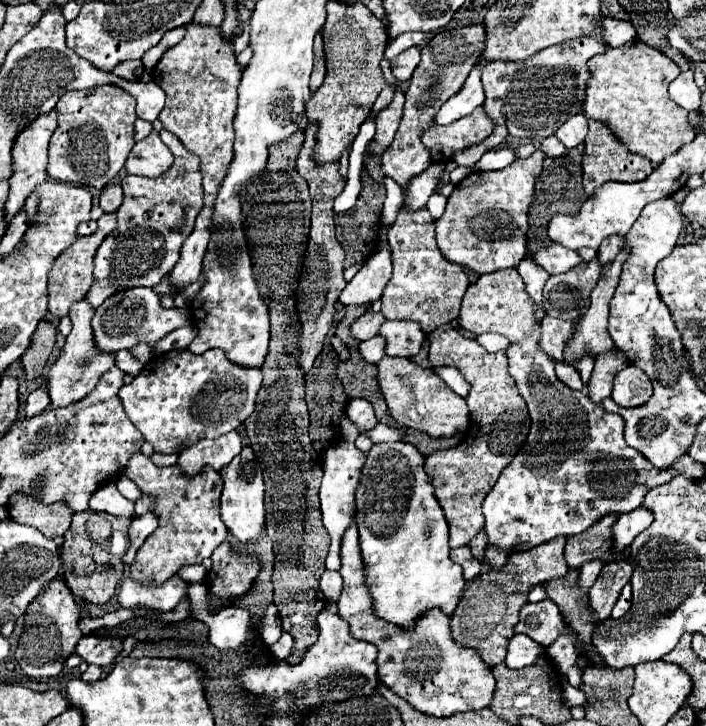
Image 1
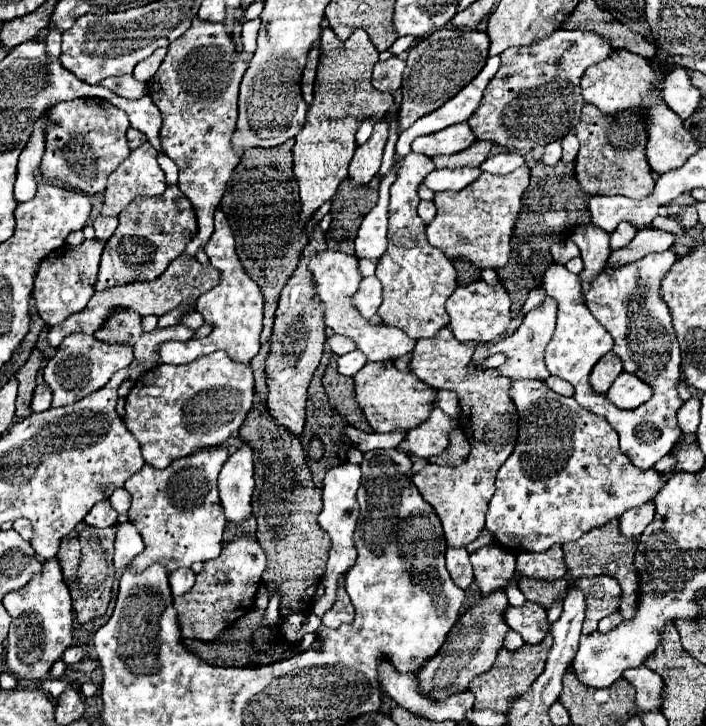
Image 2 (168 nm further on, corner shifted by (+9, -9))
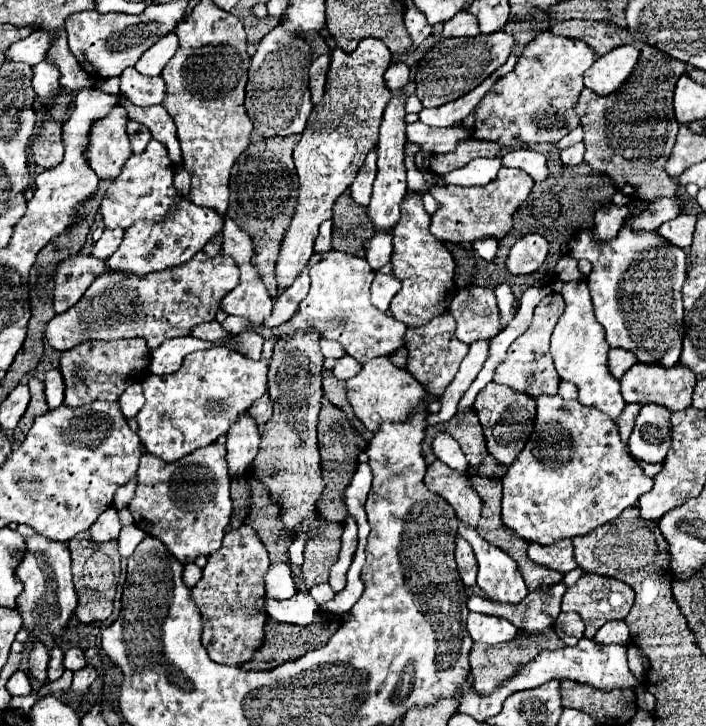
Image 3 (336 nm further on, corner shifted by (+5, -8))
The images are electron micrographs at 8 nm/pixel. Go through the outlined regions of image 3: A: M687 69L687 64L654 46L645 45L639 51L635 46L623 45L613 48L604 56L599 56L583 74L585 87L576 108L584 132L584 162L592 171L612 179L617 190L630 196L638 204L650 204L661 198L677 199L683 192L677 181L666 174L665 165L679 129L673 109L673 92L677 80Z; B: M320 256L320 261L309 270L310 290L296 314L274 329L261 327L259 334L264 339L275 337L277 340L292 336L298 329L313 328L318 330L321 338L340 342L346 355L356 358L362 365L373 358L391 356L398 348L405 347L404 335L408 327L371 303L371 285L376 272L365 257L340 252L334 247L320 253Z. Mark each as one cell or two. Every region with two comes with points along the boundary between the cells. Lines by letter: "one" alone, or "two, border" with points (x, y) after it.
A: two, border (641, 51), (633, 70), (611, 93), (599, 95), (585, 87)
B: one

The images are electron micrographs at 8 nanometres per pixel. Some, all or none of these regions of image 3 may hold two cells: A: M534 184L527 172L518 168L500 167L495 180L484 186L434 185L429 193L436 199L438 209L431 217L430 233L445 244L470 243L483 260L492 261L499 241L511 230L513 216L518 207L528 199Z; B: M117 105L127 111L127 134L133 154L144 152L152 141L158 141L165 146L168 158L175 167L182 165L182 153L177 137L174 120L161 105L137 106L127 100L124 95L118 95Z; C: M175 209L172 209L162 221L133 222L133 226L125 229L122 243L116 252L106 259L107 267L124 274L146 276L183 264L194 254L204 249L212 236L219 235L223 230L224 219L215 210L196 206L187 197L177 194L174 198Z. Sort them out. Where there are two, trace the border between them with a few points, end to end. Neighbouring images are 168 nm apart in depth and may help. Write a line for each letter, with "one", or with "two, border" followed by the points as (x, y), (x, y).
A: two, border (498, 241), (494, 237), (485, 237), (472, 244)
B: two, border (129, 119), (143, 123), (150, 132), (152, 140)
C: one

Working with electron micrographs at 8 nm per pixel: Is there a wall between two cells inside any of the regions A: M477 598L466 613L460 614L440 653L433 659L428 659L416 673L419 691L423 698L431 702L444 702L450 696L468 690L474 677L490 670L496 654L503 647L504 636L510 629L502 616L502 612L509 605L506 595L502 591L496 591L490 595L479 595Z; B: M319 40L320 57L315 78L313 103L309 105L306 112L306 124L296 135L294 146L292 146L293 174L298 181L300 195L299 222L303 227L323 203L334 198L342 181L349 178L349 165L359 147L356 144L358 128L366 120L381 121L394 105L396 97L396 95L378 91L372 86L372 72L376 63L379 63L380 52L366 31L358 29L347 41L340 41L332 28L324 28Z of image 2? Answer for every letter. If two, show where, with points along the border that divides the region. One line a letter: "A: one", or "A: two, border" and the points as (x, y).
A: one
B: one

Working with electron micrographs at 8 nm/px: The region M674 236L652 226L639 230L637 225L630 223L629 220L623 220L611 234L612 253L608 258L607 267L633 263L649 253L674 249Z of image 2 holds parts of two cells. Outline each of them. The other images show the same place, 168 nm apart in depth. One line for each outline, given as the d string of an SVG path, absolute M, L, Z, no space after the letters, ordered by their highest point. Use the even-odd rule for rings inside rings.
M623 220L611 234L610 250L614 251L626 247L638 234L638 230L637 225L630 223L629 220Z
M654 227L642 228L634 239L622 247L612 251L607 261L607 267L613 268L622 264L633 263L644 258L649 253L663 252L674 249L674 236L670 232Z

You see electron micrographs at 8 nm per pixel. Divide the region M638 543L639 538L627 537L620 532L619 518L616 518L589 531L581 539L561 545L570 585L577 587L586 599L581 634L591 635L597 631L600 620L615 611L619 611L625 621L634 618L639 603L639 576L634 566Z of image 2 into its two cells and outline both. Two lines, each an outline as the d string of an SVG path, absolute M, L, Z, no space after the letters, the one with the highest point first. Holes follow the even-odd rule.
M616 518L605 526L589 531L589 534L583 535L581 539L561 545L570 579L609 575L618 580L622 590L619 613L625 621L634 618L639 603L639 576L634 566L638 543L639 538L627 537L620 532L619 518Z
M598 575L596 577L582 577L576 580L570 579L570 585L577 587L586 599L586 612L581 634L591 635L591 633L597 631L601 619L609 617L609 615L613 615L615 611L620 610L622 590L618 580L614 579L614 577Z

